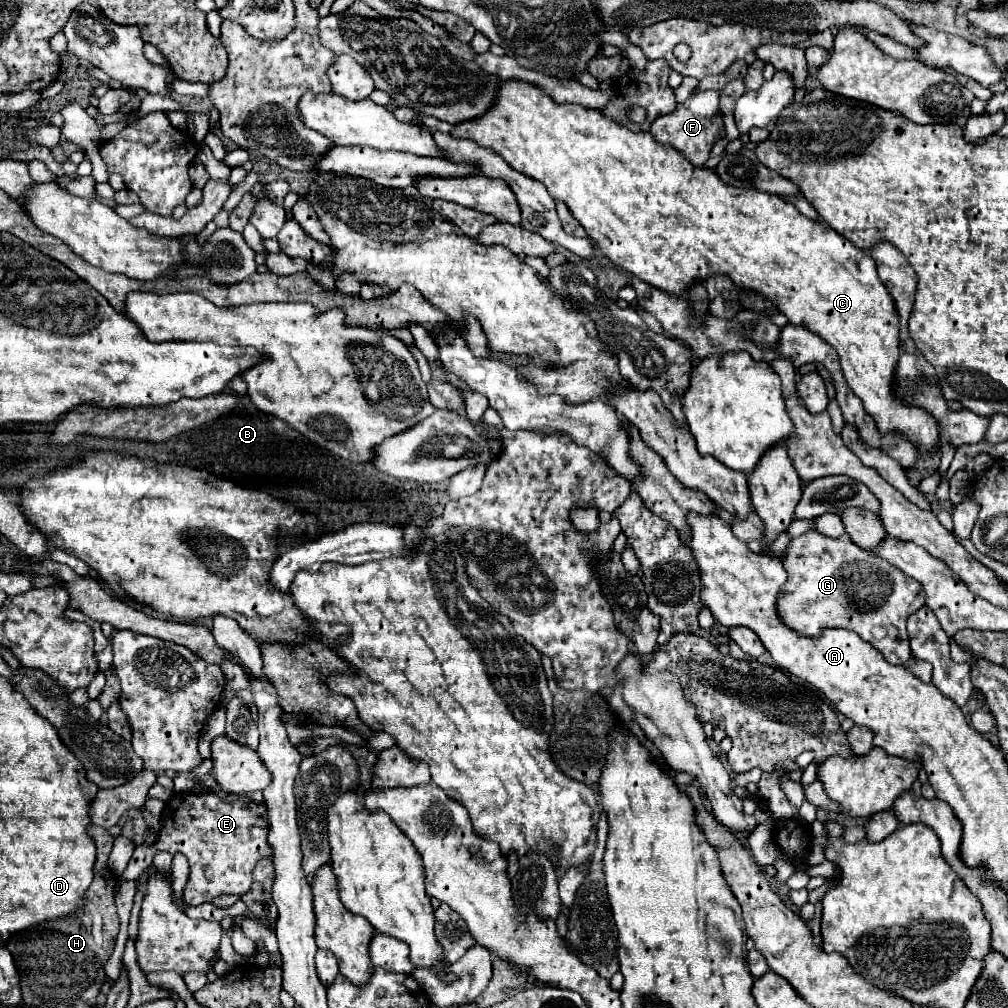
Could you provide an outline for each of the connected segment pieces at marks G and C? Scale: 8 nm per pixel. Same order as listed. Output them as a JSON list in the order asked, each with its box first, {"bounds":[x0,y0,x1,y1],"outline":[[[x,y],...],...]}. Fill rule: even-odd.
[{"bounds":[777,532,925,664],"outline":[[[807,532],[793,540],[793,548],[789,548],[789,556],[785,556],[783,566],[787,570],[787,582],[779,594],[777,610],[781,612],[781,620],[785,620],[789,628],[795,628],[795,632],[801,632],[803,636],[819,636],[825,626],[853,630],[875,648],[879,648],[891,664],[907,664],[911,650],[905,624],[913,612],[925,606],[925,590],[921,584],[917,584],[917,580],[905,576],[899,568],[889,566],[889,562],[881,560],[879,556],[873,556],[871,552],[859,548],[847,534],[839,538],[827,538],[819,532]],[[873,628],[883,628],[885,636],[875,638]]]},{"bounds":[451,80,937,486],"outline":[[[501,80],[501,88],[487,112],[455,124],[451,136],[469,138],[479,146],[489,148],[513,170],[541,182],[555,200],[567,204],[587,236],[597,242],[599,250],[639,280],[663,292],[681,296],[693,282],[705,280],[715,272],[725,272],[735,286],[761,292],[773,300],[791,324],[809,328],[837,350],[841,372],[849,388],[863,400],[863,406],[867,414],[875,418],[879,432],[903,432],[923,450],[923,454],[927,454],[927,458],[907,470],[909,482],[917,486],[921,478],[931,476],[919,474],[919,468],[935,468],[937,472],[937,422],[925,410],[899,404],[891,392],[893,368],[897,366],[899,356],[899,316],[891,294],[877,276],[875,262],[865,250],[849,244],[849,240],[833,232],[833,228],[809,220],[781,196],[733,188],[713,170],[689,164],[677,148],[657,142],[647,130],[631,132],[627,126],[595,108],[557,104],[543,88],[525,80]]]}]

